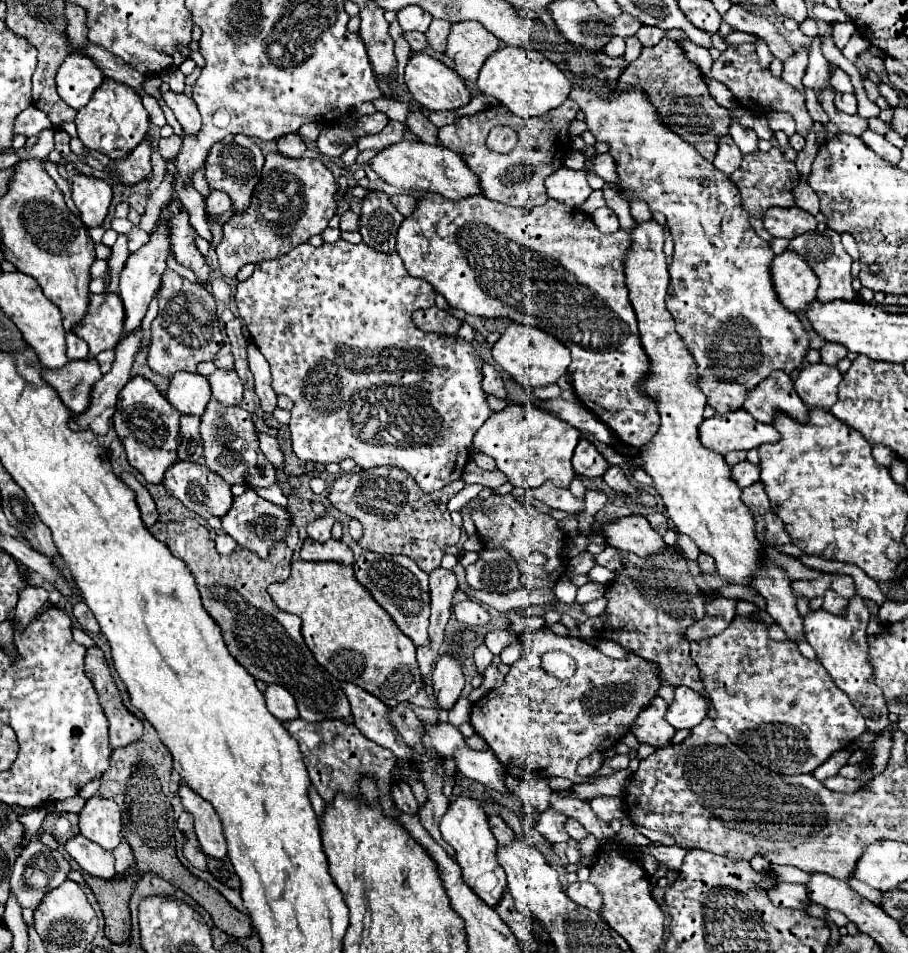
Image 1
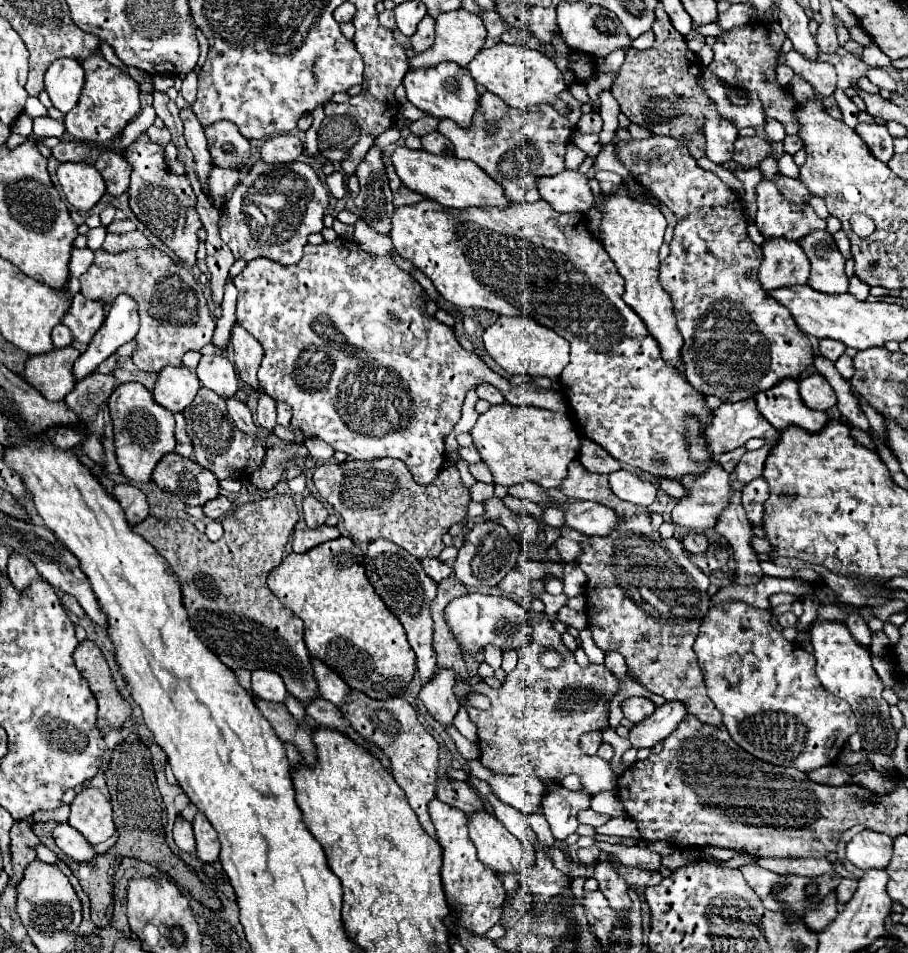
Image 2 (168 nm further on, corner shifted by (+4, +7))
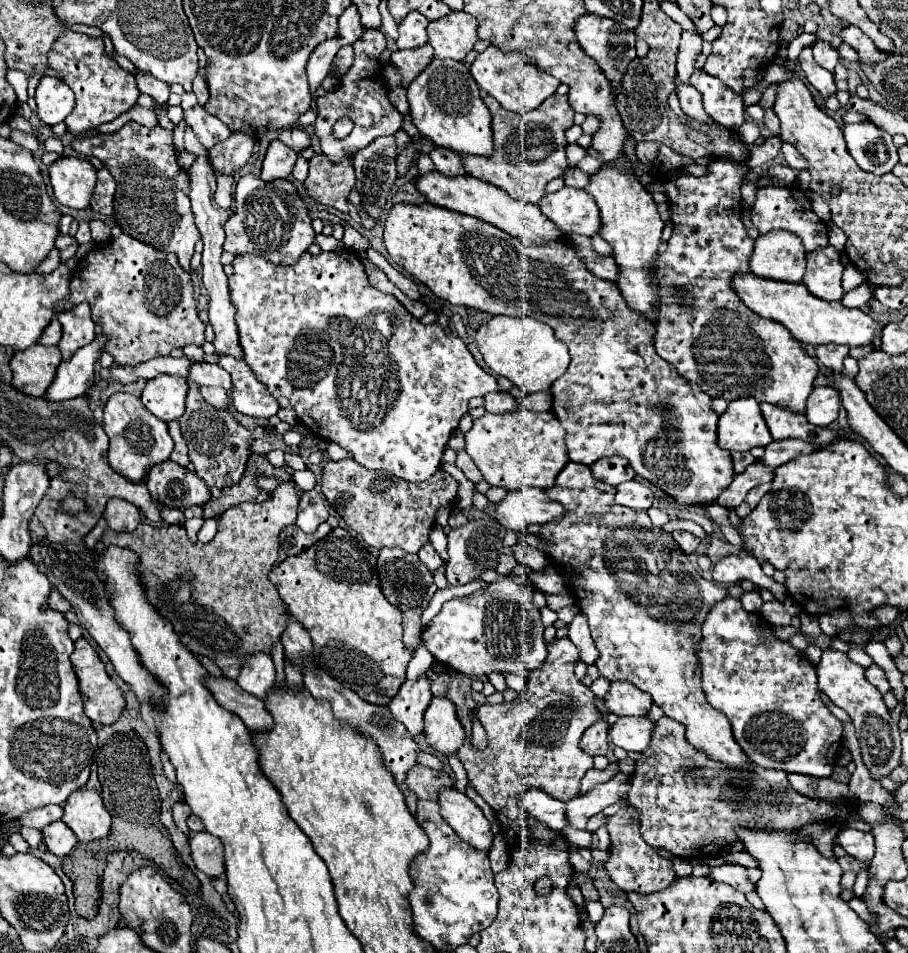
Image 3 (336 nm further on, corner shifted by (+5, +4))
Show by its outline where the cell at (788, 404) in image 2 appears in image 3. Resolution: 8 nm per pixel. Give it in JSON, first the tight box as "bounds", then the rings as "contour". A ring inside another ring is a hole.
{"bounds":[760,402,844,446],"contour":[[[764,402],[760,404],[760,408],[774,440],[800,438],[816,446],[828,446],[832,440],[836,440],[836,436],[844,434],[842,430],[820,428],[820,426],[808,424],[802,412],[792,412],[790,408],[778,408],[776,404],[764,404]]]}

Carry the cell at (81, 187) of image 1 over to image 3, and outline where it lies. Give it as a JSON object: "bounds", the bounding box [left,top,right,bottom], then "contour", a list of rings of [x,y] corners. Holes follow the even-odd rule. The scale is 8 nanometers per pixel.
{"bounds":[48,156,96,210],"contour":[[[62,156],[50,166],[48,176],[54,188],[54,198],[62,206],[74,210],[88,208],[96,188],[96,168],[90,160]]]}

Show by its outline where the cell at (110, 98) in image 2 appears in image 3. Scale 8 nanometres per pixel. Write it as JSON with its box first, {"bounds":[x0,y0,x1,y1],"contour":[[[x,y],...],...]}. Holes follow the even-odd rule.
{"bounds":[48,32,140,136],"contour":[[[64,32],[52,46],[52,52],[48,52],[48,66],[48,74],[60,76],[76,94],[76,106],[72,114],[64,120],[68,126],[68,134],[72,136],[80,136],[106,122],[112,122],[120,114],[128,112],[140,96],[134,74],[122,70],[114,58],[106,56],[102,38]]]}

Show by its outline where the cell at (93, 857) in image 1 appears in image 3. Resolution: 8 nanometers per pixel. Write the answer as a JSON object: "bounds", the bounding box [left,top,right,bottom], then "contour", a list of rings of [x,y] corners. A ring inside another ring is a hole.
{"bounds":[42,820,78,858],"contour":[[[62,820],[44,826],[42,828],[42,836],[44,836],[46,848],[52,854],[56,854],[58,858],[68,856],[68,852],[72,852],[72,848],[78,844],[76,836],[72,836],[72,832],[68,832],[68,828],[64,828]]]}

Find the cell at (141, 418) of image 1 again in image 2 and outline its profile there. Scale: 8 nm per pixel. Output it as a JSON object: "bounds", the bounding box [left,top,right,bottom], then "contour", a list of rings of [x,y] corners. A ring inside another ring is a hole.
{"bounds":[109,383,175,483],"contour":[[[137,383],[119,385],[109,397],[109,413],[115,433],[115,455],[121,473],[137,483],[151,481],[151,473],[161,457],[173,453],[175,449],[175,421],[165,407],[153,401],[151,391]]]}

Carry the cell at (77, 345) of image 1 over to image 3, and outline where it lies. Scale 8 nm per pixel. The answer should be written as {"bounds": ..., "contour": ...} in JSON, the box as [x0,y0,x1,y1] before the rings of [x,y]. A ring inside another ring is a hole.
{"bounds":[40,318,62,346],"contour":[[[54,318],[54,320],[50,322],[50,326],[44,330],[44,334],[42,334],[42,338],[40,338],[40,344],[44,344],[44,346],[54,346],[54,344],[60,342],[60,338],[62,338],[62,328],[60,328],[60,322]]]}

